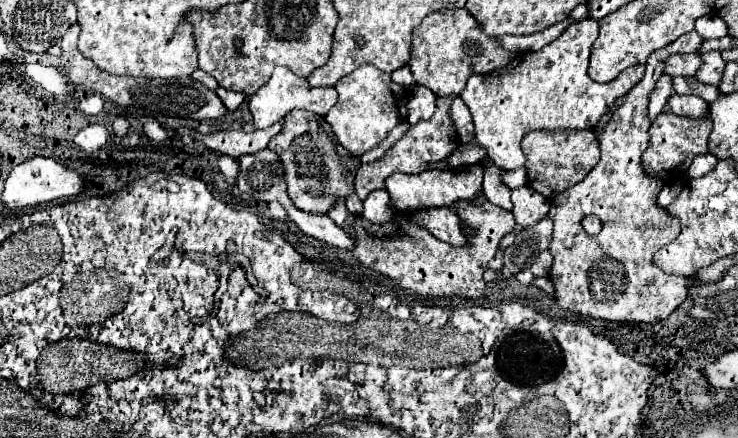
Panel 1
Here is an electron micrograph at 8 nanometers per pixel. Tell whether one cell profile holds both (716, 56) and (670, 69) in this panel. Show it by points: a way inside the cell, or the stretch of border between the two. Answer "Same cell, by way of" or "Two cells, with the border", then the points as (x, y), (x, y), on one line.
Two cells, with the border (696, 76), (696, 73), (700, 70), (700, 67), (703, 67), (703, 59), (701, 54)

